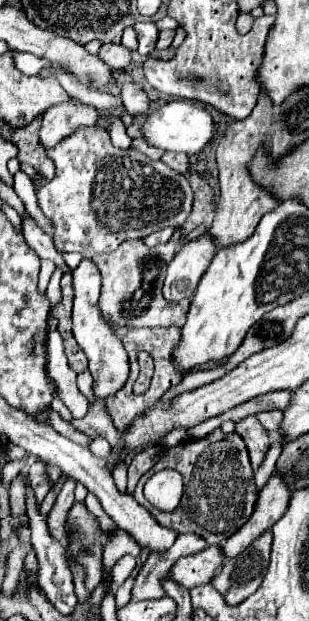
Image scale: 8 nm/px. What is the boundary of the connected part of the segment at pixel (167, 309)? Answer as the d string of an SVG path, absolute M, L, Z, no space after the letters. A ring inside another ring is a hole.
M179 232L169 242L159 244L155 248L147 248L143 240L125 240L115 252L95 254L91 258L103 276L99 310L101 310L101 316L111 326L129 326L129 328L183 326L189 300L181 300L179 304L167 304L167 300L163 300L163 294L161 294L163 276L165 276L167 264L175 256L177 244L181 244ZM133 292L145 292L145 294L133 294Z

